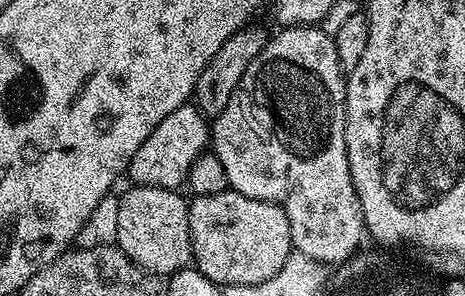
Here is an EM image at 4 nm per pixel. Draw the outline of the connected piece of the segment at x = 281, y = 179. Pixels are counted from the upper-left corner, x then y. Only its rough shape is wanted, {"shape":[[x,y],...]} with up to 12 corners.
{"shape":[[291,25],[212,122],[232,192],[333,267],[366,236],[332,36]]}

